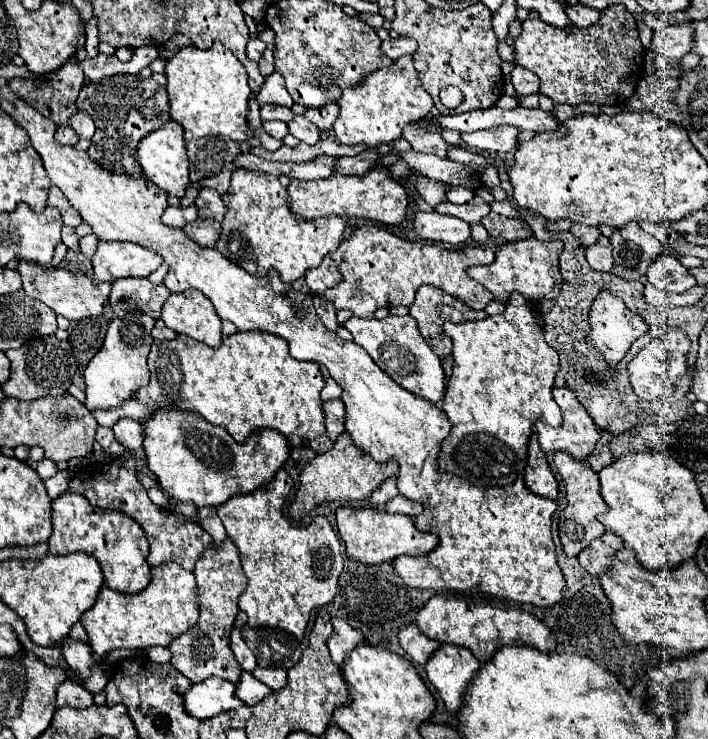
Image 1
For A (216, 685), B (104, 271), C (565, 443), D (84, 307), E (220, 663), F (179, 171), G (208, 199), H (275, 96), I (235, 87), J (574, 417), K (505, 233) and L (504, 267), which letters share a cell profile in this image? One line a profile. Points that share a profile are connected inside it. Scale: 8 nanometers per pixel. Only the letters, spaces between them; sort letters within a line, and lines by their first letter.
A
B
C J
D
E
F
G
H
I
K
L

